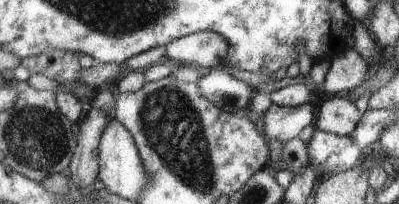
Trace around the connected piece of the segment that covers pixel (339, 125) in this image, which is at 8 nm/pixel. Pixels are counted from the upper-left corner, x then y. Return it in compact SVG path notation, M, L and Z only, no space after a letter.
M327 98L318 110L316 127L324 132L351 135L363 116L357 105L347 98Z

